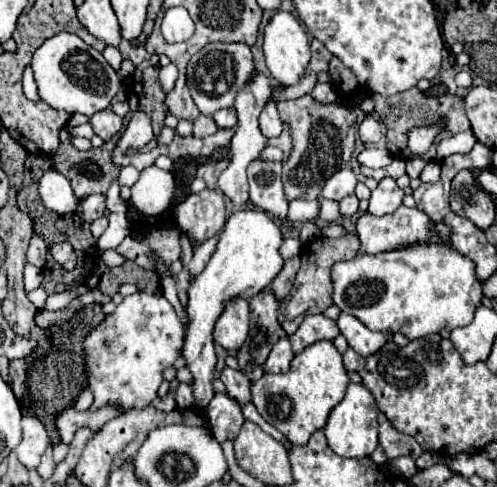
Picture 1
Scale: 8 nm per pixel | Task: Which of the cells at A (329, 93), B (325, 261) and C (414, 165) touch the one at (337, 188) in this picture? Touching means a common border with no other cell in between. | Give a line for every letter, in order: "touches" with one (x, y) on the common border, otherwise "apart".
A: apart
B: apart
C: apart

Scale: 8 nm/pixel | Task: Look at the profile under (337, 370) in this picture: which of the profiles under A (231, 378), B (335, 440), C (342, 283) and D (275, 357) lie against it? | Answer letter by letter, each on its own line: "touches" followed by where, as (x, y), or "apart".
A: touches (250, 390)
B: touches (336, 405)
C: apart
D: touches (282, 372)

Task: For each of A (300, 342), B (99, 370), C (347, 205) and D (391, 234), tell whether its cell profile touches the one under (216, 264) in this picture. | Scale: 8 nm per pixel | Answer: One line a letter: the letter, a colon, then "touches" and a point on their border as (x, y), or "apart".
A: apart
B: touches (183, 339)
C: apart
D: apart

